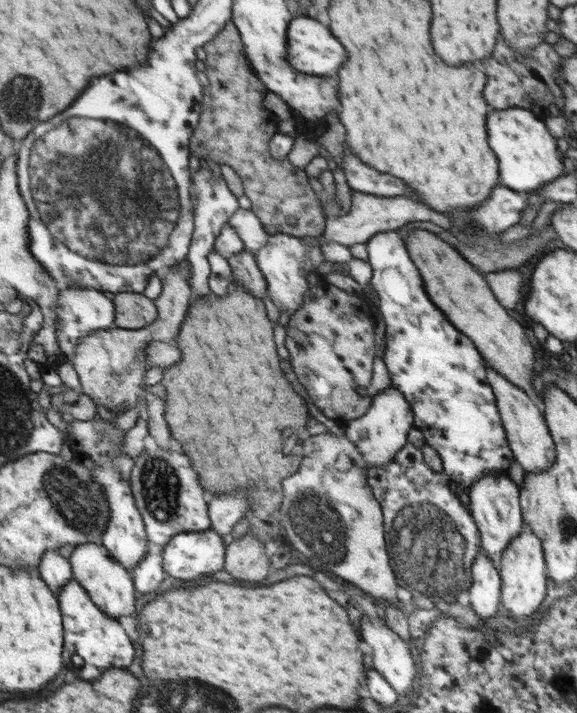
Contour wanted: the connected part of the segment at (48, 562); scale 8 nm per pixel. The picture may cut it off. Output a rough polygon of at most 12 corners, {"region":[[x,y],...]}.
{"region":[[49,549],[38,569],[57,596],[74,578],[72,562]]}

